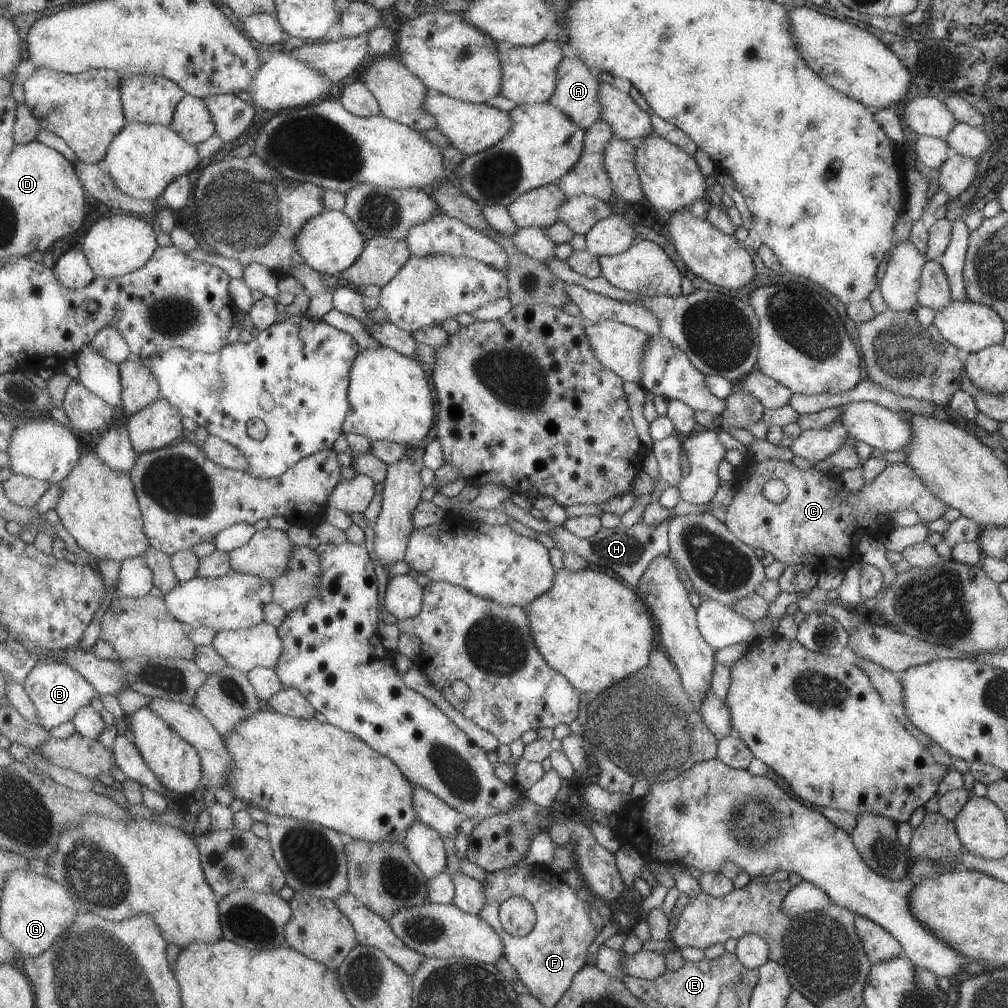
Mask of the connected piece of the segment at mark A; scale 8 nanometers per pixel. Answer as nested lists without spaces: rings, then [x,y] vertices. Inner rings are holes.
[[[563,57],[557,71],[557,89],[548,104],[587,129],[599,119],[599,77],[583,63],[582,58]]]

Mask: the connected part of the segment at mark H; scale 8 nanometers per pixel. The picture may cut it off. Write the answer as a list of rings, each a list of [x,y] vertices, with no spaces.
[[[674,513],[671,516],[667,516],[657,526],[647,526],[643,520],[639,520],[631,527],[620,525],[611,529],[601,527],[598,532],[588,538],[578,538],[562,526],[551,528],[545,534],[551,536],[551,540],[555,542],[555,548],[562,554],[567,552],[577,554],[587,562],[589,567],[605,570],[635,590],[636,585],[639,583],[639,578],[645,572],[645,568],[649,566],[649,562],[657,556],[668,554],[667,524],[675,516],[677,515]]]

